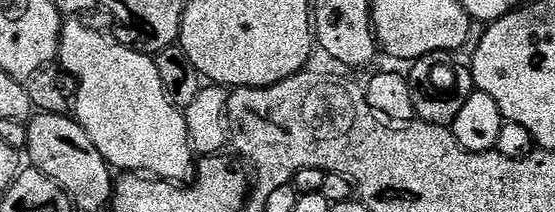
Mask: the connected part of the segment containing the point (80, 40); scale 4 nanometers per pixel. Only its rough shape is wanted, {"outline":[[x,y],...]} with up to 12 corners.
{"outline":[[60,30],[74,119],[116,171],[184,179],[183,112],[149,54]]}

